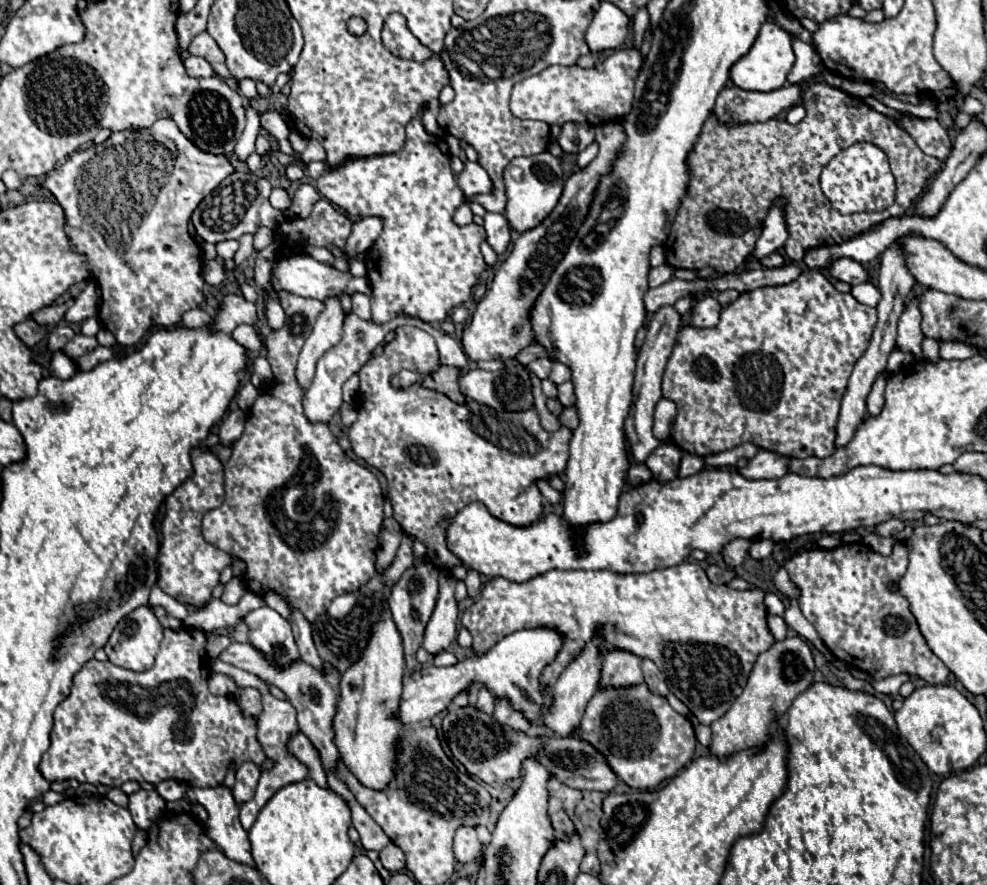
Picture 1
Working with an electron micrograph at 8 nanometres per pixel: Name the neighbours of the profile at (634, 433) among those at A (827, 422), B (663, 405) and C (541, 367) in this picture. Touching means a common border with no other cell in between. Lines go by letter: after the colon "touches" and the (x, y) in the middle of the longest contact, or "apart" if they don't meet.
A: touches (667, 360)
B: touches (652, 422)
C: apart

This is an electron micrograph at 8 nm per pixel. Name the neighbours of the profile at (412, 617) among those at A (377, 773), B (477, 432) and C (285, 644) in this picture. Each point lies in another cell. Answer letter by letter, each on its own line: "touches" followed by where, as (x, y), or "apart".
A: touches (399, 636)
B: touches (432, 564)
C: apart

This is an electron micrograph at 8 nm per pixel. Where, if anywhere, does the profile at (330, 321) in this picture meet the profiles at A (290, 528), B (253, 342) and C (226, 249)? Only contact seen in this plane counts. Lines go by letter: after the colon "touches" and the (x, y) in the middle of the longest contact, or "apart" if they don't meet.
A: touches (303, 345)
B: apart
C: apart

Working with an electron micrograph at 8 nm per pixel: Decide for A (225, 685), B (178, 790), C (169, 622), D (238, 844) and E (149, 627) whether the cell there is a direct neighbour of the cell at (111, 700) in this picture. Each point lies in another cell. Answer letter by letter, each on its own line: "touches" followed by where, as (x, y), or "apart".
A: touches (210, 690)
B: touches (175, 780)
C: touches (174, 629)
D: touches (204, 787)
E: touches (136, 670)

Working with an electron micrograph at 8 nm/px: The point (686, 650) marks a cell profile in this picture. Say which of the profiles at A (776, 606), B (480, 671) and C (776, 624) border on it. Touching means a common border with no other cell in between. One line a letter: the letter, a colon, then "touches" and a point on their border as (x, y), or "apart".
A: touches (764, 604)
B: touches (530, 628)
C: touches (769, 629)

